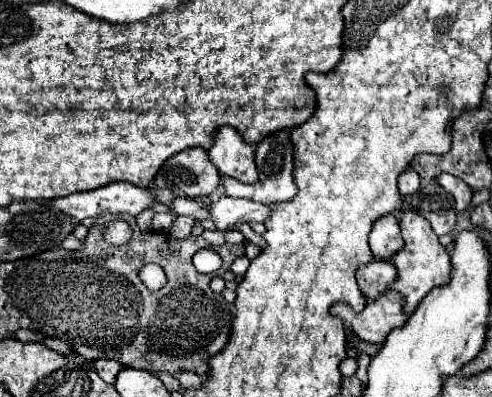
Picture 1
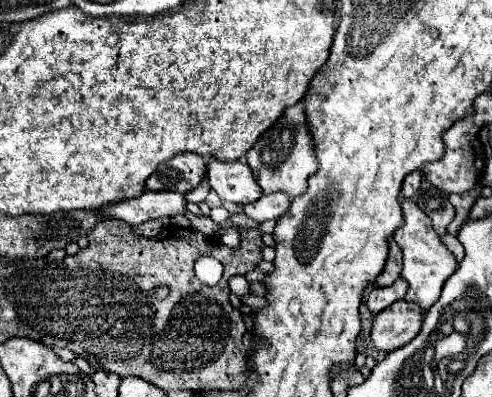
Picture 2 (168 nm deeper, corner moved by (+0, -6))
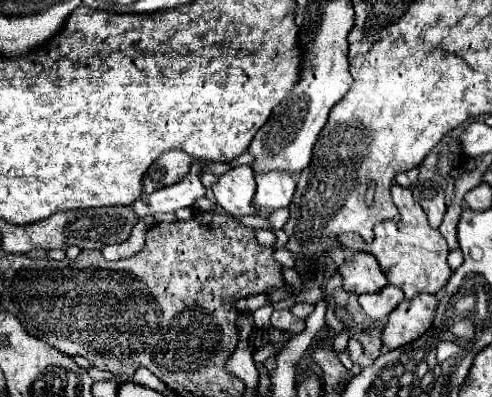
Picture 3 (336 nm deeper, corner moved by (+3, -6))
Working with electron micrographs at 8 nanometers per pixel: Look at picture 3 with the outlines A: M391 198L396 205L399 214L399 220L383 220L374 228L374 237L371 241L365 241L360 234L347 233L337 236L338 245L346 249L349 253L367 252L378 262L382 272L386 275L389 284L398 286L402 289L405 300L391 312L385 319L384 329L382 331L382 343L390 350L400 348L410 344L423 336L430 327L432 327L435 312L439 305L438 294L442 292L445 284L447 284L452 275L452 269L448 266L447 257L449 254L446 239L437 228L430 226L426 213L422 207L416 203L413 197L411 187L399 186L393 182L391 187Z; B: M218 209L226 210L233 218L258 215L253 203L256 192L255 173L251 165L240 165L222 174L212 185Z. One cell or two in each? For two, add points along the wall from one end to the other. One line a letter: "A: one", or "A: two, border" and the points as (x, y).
A: two, border (437, 295), (422, 292), (412, 298), (405, 299)
B: one

